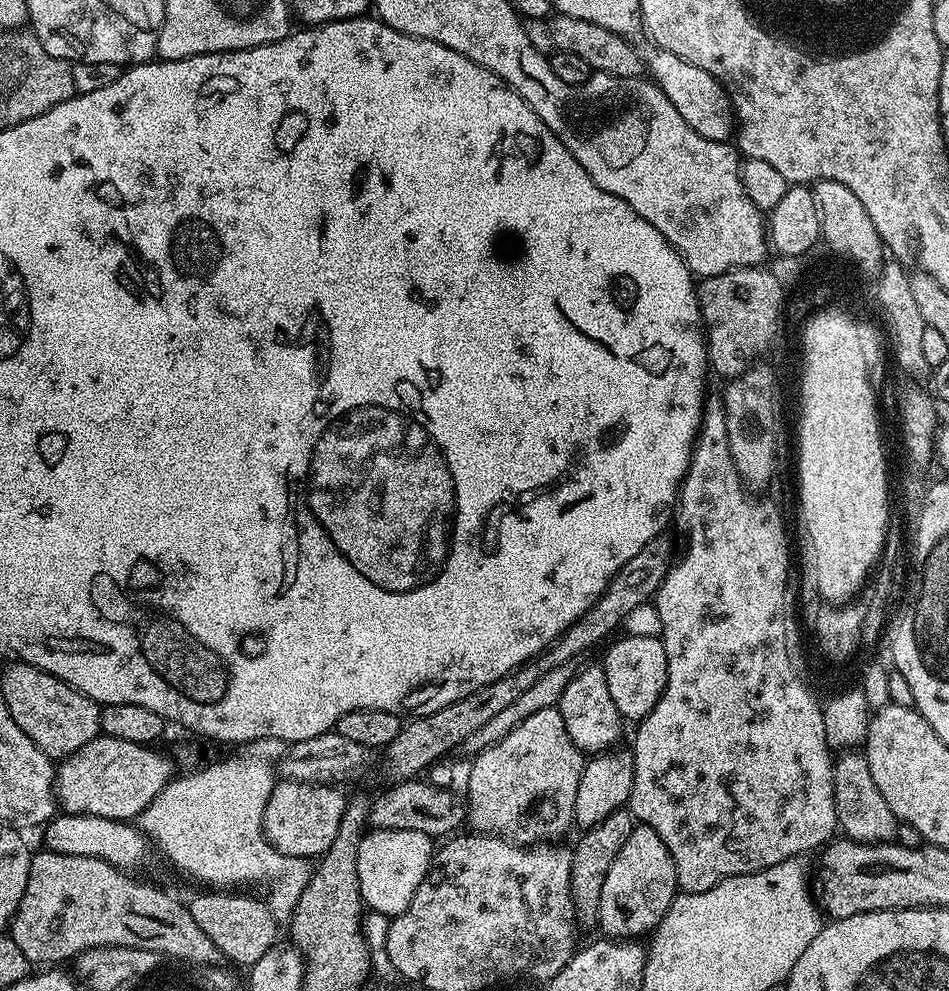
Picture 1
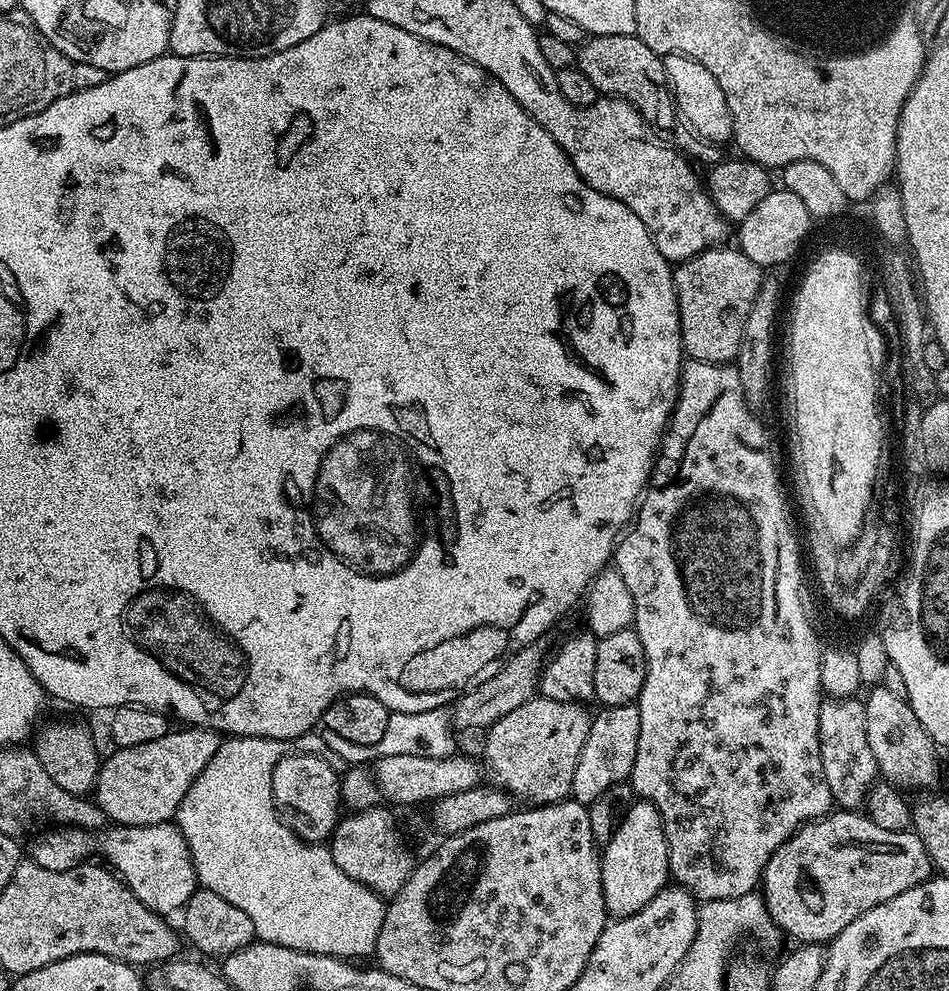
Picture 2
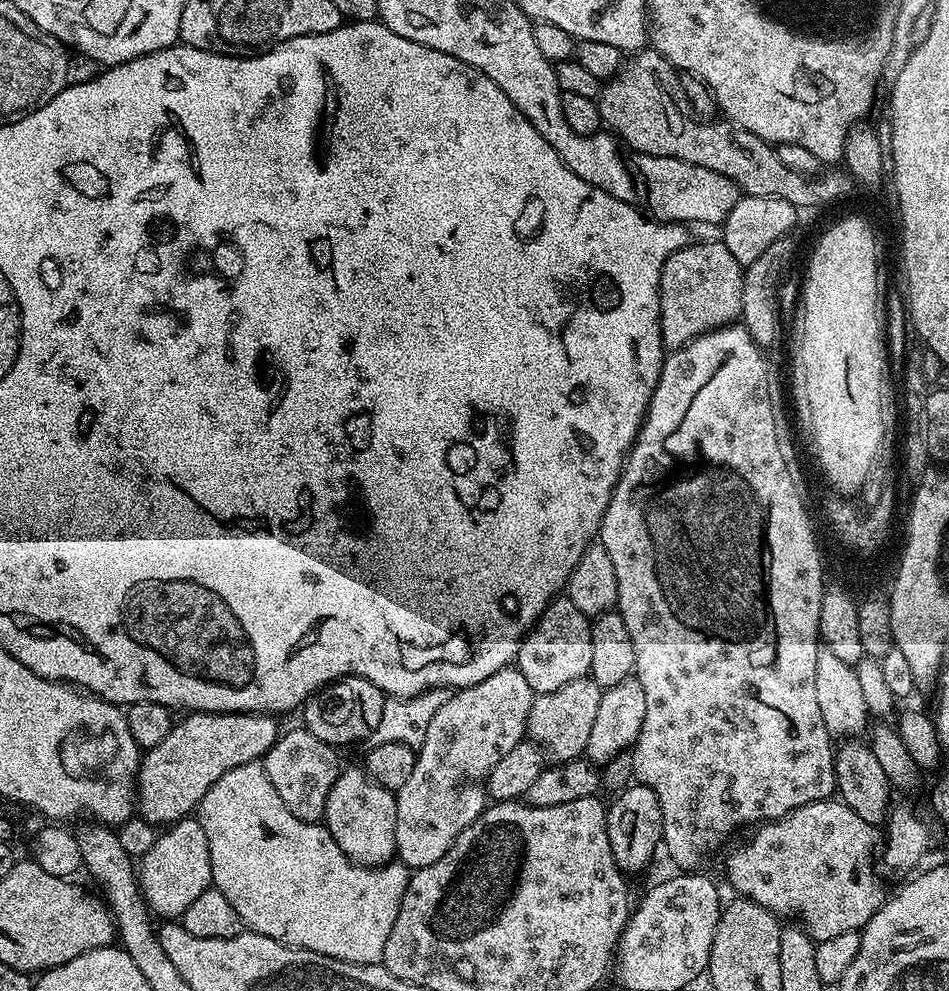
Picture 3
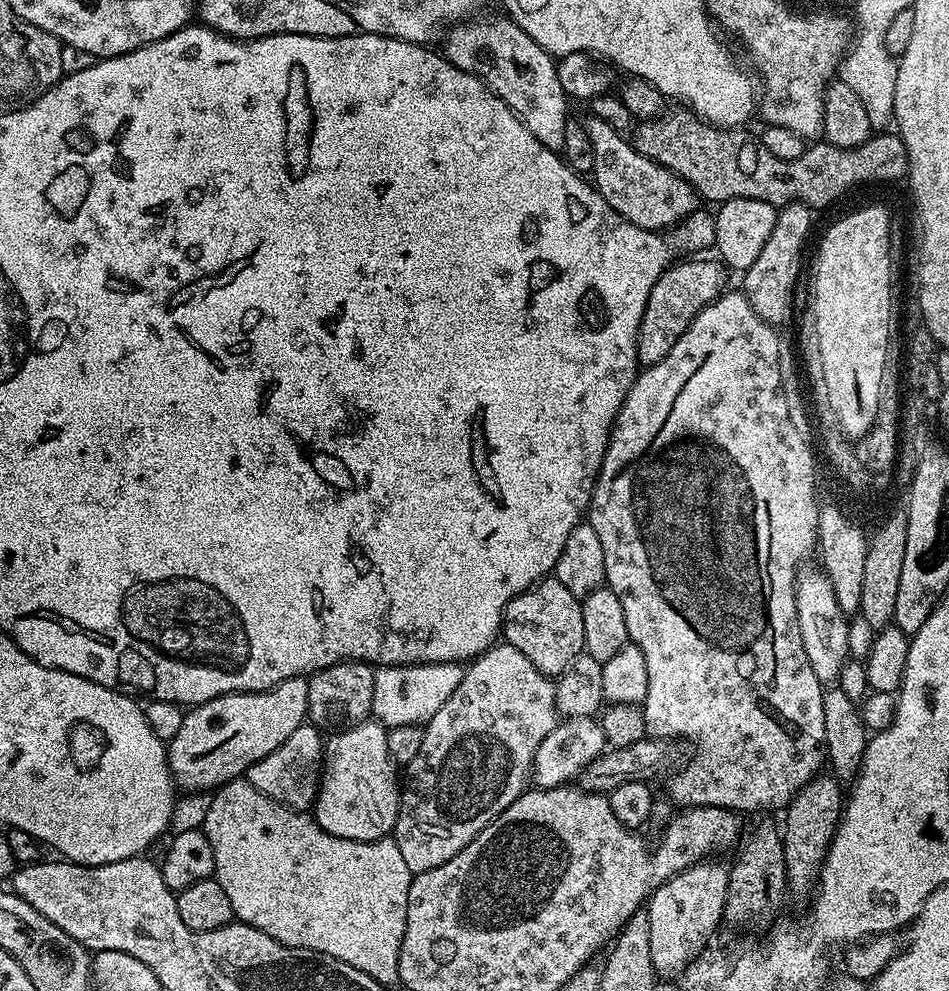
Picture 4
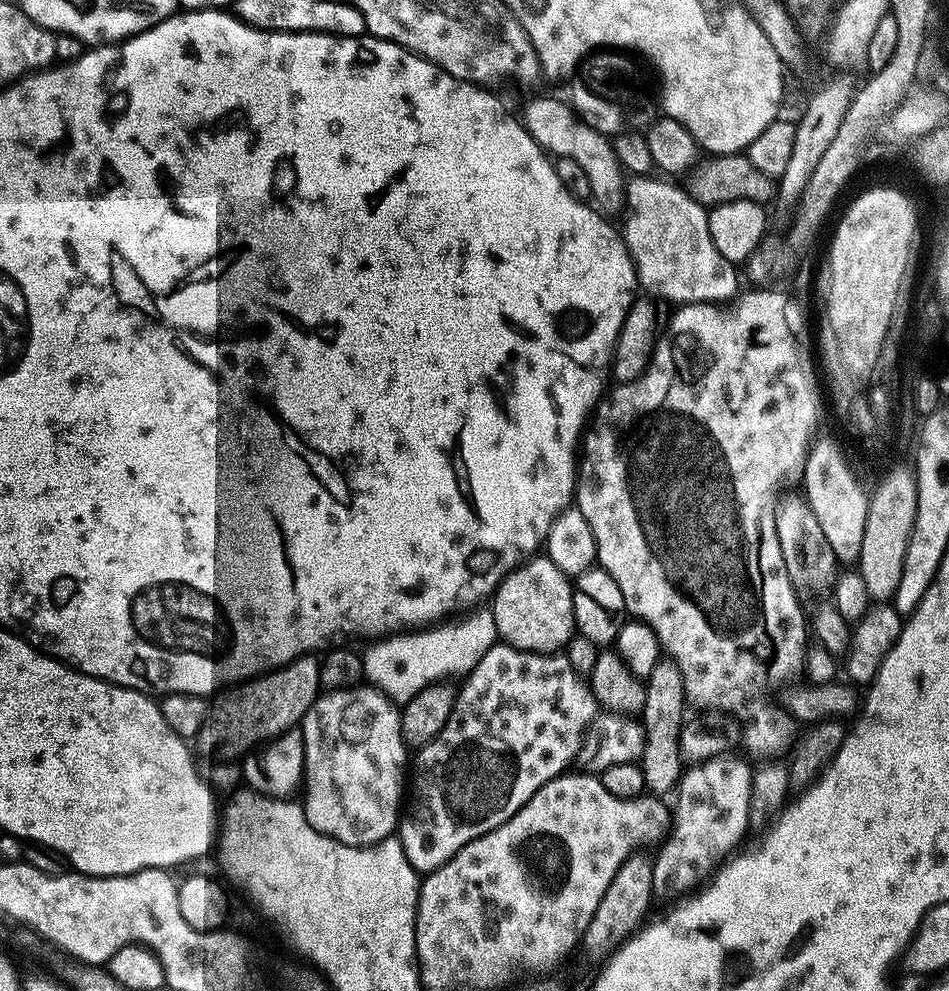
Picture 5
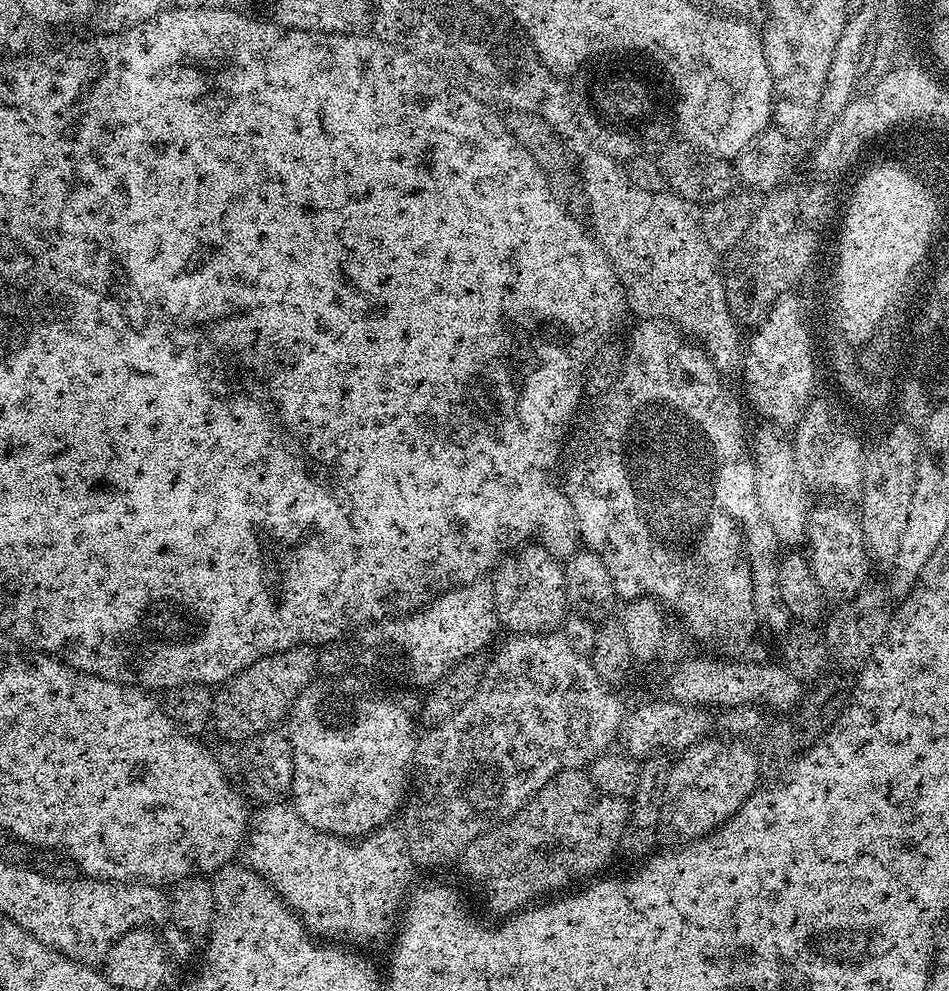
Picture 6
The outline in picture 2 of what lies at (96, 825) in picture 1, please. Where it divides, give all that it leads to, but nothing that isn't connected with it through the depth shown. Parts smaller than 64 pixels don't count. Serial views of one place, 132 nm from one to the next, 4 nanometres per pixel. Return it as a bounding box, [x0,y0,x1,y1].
[28,823,198,914]

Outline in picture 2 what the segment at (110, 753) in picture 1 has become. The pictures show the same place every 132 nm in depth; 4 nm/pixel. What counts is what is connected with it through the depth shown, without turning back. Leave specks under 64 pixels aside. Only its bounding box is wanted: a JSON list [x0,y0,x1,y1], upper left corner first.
[94,727,222,827]

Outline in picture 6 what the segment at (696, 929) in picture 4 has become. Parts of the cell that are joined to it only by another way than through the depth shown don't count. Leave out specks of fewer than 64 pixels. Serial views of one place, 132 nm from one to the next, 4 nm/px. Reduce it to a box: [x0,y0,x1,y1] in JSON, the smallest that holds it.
[661,738,761,842]

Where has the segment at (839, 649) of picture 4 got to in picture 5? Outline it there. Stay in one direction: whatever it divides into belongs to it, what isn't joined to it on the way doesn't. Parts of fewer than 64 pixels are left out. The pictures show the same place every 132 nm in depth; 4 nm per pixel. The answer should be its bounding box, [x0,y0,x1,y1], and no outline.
[776,500,838,597]

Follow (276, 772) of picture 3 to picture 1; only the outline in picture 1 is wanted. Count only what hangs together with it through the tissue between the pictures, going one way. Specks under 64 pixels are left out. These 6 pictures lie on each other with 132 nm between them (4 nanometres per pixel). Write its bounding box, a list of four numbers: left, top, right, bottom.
[264,779,348,858]

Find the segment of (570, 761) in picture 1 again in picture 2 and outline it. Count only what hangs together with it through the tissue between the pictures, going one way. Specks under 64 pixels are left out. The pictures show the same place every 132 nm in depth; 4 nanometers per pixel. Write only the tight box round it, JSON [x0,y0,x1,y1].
[484,695,593,806]

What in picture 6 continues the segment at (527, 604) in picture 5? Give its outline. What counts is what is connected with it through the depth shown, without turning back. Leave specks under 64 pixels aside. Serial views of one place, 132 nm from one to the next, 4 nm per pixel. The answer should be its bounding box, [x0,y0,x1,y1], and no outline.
[491,542,569,636]

